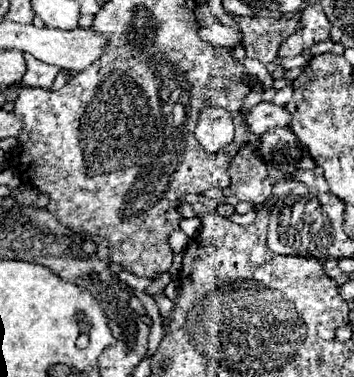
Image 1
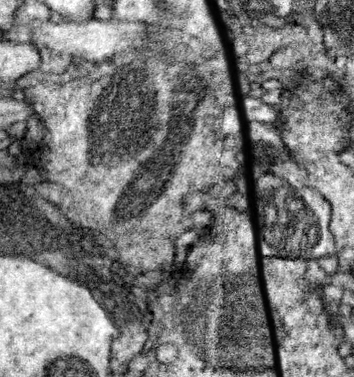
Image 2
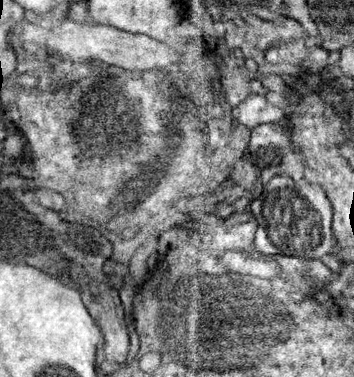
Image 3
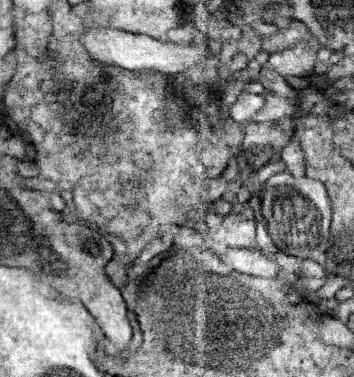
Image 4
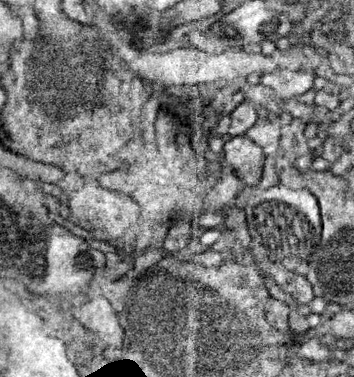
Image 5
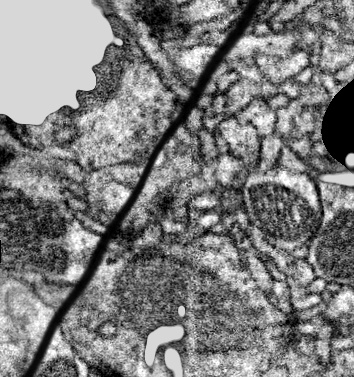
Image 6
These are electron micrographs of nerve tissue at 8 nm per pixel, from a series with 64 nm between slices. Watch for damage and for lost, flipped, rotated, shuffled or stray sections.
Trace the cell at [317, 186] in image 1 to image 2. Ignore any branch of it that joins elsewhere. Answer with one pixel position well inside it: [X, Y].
[295, 174]

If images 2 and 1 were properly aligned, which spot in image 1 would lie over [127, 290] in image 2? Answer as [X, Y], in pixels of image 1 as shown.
[129, 294]

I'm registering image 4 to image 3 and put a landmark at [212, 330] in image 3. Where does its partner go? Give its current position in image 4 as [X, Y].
[219, 330]

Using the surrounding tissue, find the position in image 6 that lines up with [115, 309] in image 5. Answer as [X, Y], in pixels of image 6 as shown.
[110, 288]

